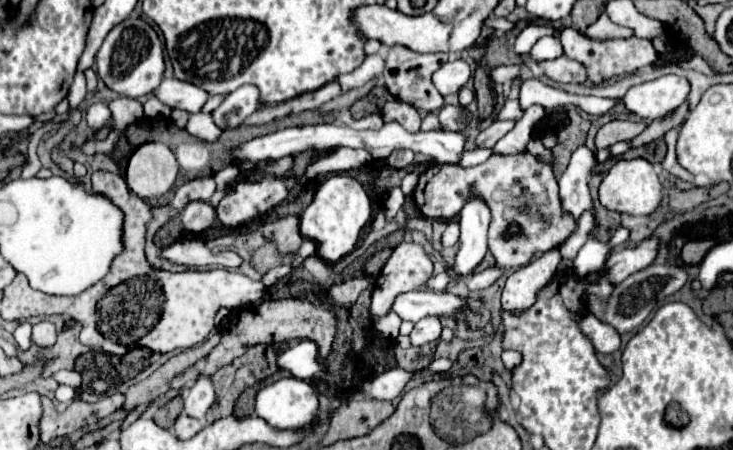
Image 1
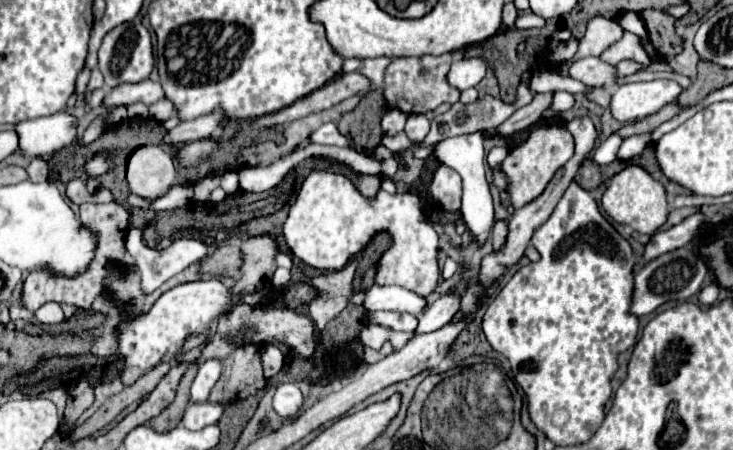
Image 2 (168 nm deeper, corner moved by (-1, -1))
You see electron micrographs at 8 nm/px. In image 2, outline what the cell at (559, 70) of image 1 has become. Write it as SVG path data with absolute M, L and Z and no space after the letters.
M582 58L572 64L568 76L594 88L610 88L616 84L616 70L600 58Z

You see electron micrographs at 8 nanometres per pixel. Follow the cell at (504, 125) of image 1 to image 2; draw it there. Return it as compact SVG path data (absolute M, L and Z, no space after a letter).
M552 92L536 94L534 100L532 100L528 106L516 110L506 122L502 122L502 124L496 128L496 134L500 134L500 136L512 136L512 134L516 134L516 132L520 132L520 130L526 130L526 128L532 126L534 122L538 122L540 116L550 108L552 96L554 96Z

